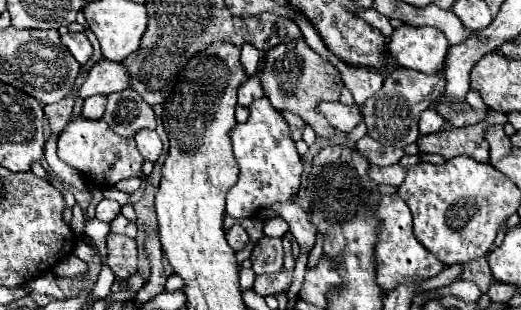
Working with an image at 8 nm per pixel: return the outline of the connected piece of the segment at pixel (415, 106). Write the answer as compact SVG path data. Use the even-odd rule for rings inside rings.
M399 66L391 68L389 76L383 82L383 88L363 104L367 134L381 144L393 144L397 148L405 148L407 144L413 144L419 138L419 128L417 128L419 114L431 106L433 98L437 98L443 92L443 86L445 86L443 70L429 76Z

